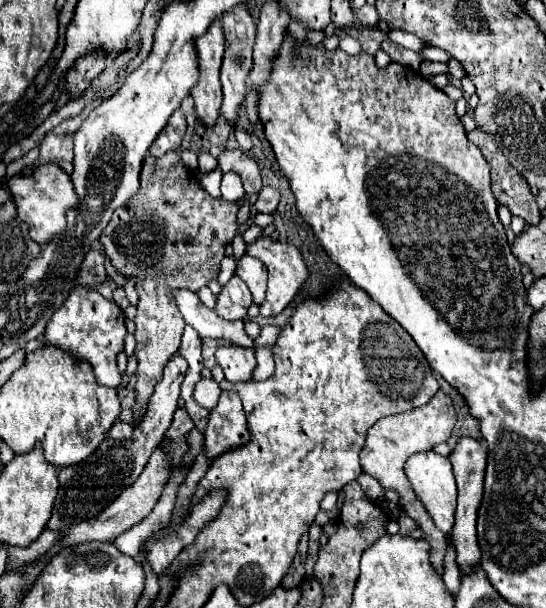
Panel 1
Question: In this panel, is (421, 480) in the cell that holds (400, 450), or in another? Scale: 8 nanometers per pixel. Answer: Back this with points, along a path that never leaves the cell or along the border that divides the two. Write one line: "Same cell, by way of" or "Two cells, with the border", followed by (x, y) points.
Two cells, with the border (433, 450), (421, 451), (410, 456), (406, 462), (405, 471), (415, 495), (428, 509), (434, 524), (446, 535)

